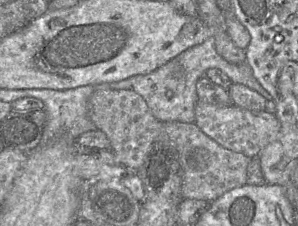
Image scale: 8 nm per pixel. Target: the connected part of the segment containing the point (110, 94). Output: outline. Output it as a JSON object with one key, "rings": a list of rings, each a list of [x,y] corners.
{"rings":[[[98,89],[88,100],[88,112],[96,130],[105,133],[110,141],[110,150],[128,171],[138,171],[156,147],[172,146],[182,170],[183,199],[213,202],[226,192],[246,184],[250,157],[222,147],[195,123],[157,120],[145,100],[135,92]]]}

